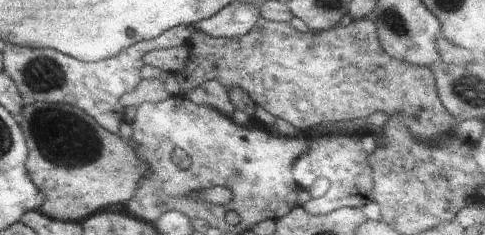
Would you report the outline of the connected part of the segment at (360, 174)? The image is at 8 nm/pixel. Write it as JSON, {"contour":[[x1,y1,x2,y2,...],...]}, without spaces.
{"contour":[[315,135,309,139,309,149,299,155,297,163,293,163,293,179,301,183,301,187,313,187,313,179,329,179,331,187,321,199,311,199,304,203,303,209,311,215,327,215,333,209,358,208,369,201,374,201,375,181,371,175,370,161,361,149,361,139,357,135]]}

